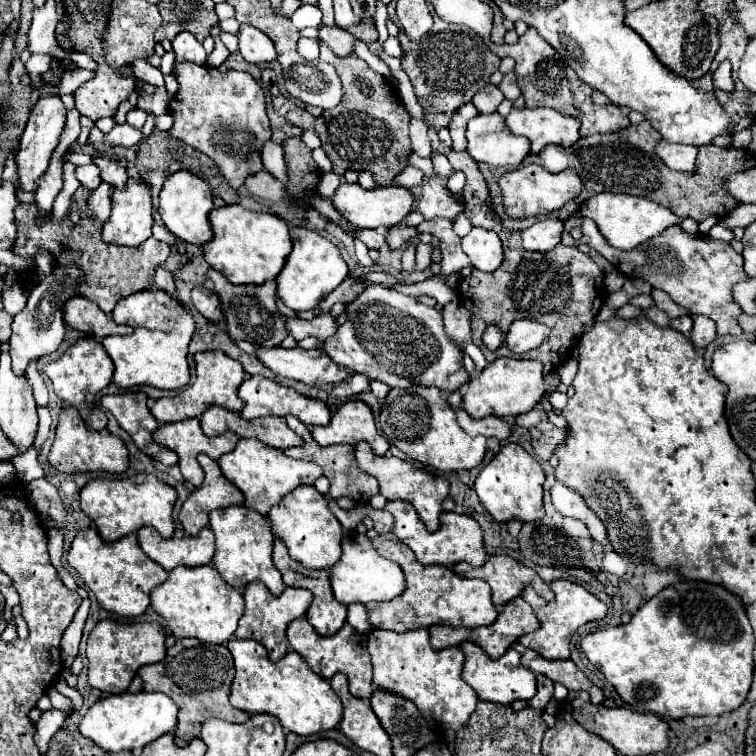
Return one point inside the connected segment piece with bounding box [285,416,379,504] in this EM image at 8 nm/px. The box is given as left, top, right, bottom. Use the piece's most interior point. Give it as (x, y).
(338, 462)

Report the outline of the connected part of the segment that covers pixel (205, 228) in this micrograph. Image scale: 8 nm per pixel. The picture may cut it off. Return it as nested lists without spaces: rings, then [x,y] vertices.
[[[187,170],[173,172],[159,194],[159,214],[167,226],[167,230],[183,242],[203,246],[213,238],[213,230],[209,224],[209,212],[213,210],[213,192],[211,188],[195,174]]]

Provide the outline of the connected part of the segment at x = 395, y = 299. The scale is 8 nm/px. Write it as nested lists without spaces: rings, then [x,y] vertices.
[[[373,284],[345,306],[345,314],[347,322],[323,342],[323,350],[339,366],[361,372],[369,380],[385,382],[389,388],[421,384],[453,392],[469,380],[463,366],[463,352],[447,336],[441,312],[421,304],[417,298],[405,296],[385,284]]]

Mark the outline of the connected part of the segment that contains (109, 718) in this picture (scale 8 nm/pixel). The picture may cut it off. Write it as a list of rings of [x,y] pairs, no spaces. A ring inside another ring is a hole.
[[[123,692],[97,700],[83,716],[79,732],[107,752],[143,748],[159,736],[173,732],[177,726],[177,704],[163,692]]]

